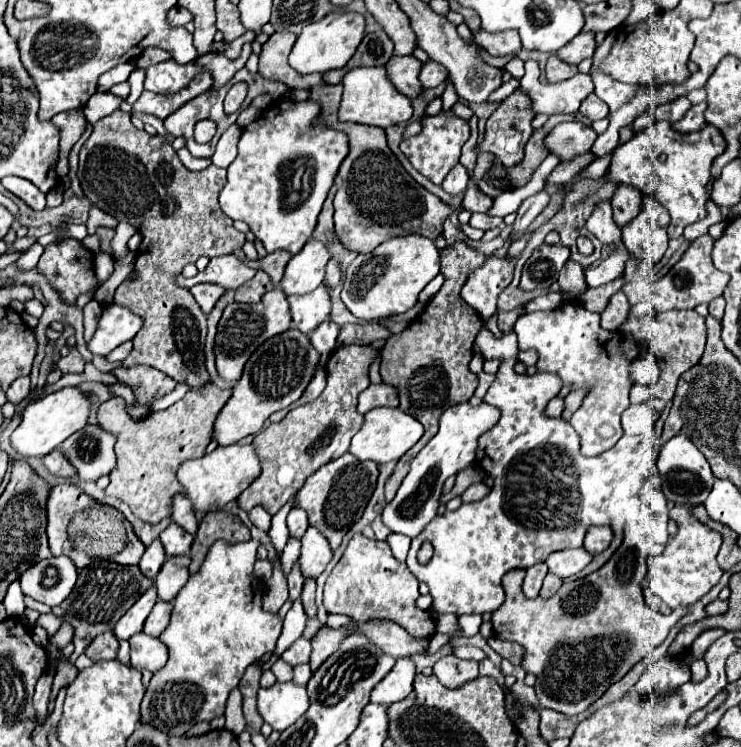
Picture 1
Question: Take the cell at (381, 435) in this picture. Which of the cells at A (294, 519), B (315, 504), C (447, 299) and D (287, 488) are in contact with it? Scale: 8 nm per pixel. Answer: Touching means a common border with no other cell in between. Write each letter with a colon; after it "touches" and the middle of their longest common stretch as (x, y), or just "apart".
A: apart
B: touches (363, 461)
C: touches (419, 423)
D: touches (355, 434)

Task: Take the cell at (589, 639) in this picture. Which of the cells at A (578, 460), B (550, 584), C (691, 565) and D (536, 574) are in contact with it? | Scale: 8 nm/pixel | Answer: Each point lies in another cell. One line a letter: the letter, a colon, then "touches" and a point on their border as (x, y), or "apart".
A: touches (503, 586)
B: touches (553, 594)
C: touches (646, 564)
D: touches (523, 590)

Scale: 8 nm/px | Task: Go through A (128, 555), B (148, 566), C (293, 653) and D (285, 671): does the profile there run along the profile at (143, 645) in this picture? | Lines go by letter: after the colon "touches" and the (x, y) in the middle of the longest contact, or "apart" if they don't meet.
A: apart
B: apart
C: apart
D: apart

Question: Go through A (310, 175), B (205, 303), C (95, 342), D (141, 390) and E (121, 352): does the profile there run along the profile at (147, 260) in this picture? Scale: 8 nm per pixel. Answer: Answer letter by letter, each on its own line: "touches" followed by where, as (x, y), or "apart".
A: touches (219, 202)
B: touches (197, 302)
C: touches (132, 312)
D: touches (153, 367)
E: touches (129, 352)

